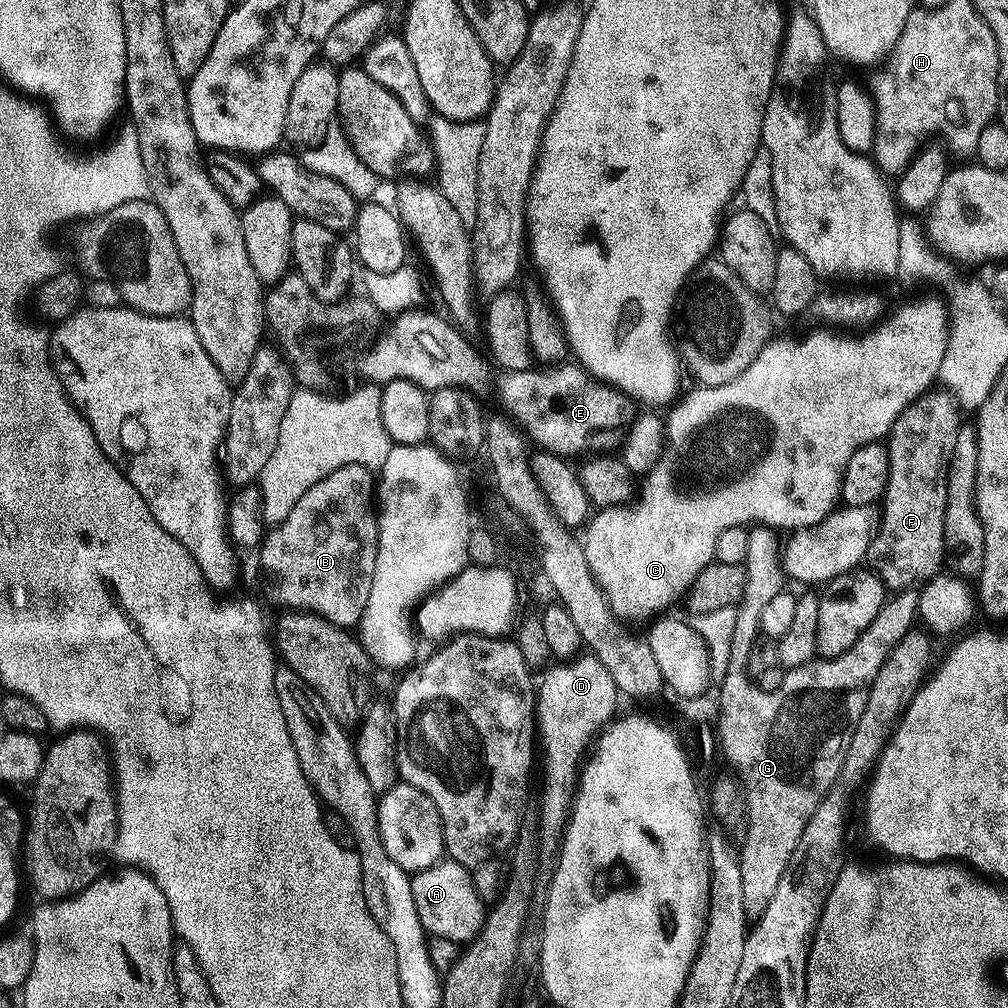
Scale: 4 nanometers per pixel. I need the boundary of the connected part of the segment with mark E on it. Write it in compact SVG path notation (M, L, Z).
M568 363L545 367L543 369L545 372L536 372L537 370L526 372L501 371L498 388L500 400L506 408L504 410L510 413L516 427L537 449L552 452L561 458L573 458L572 456L580 455L583 457L591 452L600 454L608 450L604 448L612 448L615 444L617 447L622 440L622 429L633 419L633 401L623 392L617 390L615 386L605 384L603 380L590 375L585 368L580 367L579 363Z

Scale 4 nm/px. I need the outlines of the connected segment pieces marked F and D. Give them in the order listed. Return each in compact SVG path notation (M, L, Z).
M929 390L902 414L892 421L888 432L886 449L888 451L888 481L884 487L881 516L875 525L868 546L867 567L876 575L885 589L893 593L905 592L932 579L945 567L944 563L944 523L946 522L946 492L948 490L948 463L954 454L954 442L962 423L962 409L952 393L947 390Z
M577 654L570 660L556 662L547 669L544 681L538 684L536 719L538 738L544 742L544 790L540 794L540 826L548 836L559 837L568 821L578 767L597 734L613 719L618 693L614 677L606 671L606 666L591 654Z

